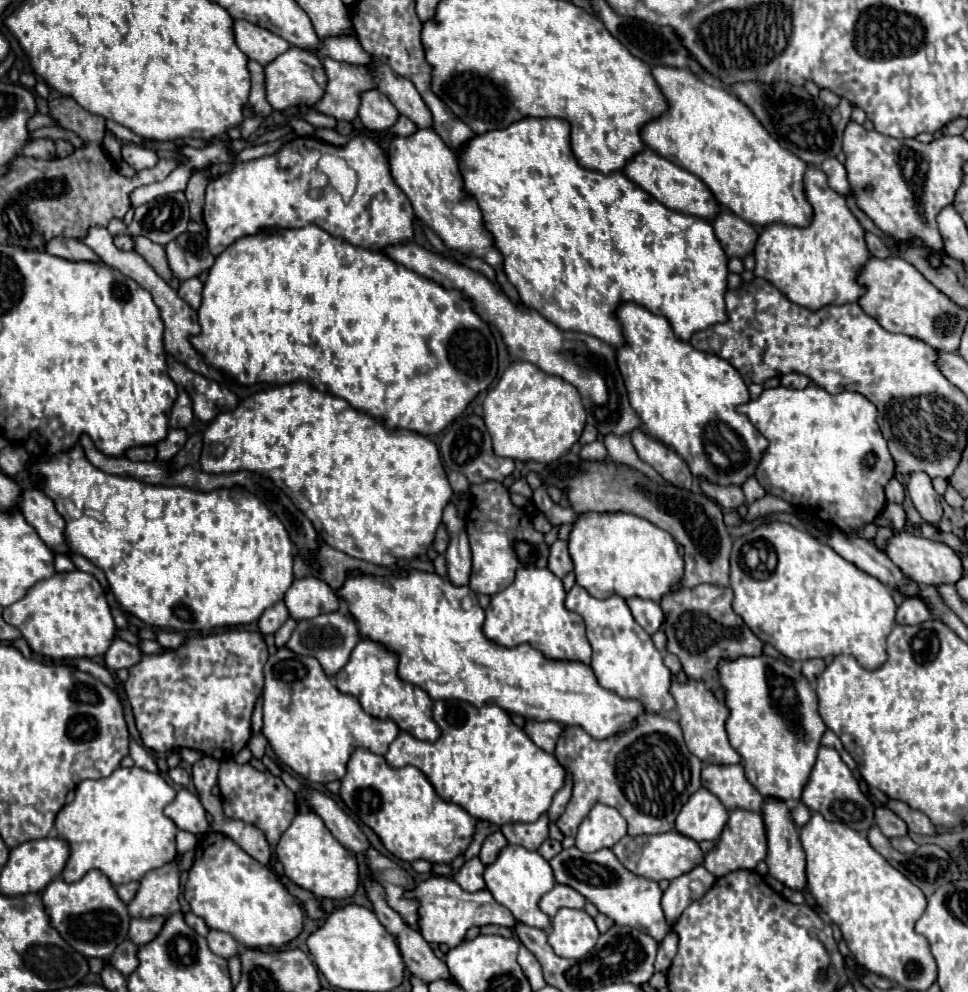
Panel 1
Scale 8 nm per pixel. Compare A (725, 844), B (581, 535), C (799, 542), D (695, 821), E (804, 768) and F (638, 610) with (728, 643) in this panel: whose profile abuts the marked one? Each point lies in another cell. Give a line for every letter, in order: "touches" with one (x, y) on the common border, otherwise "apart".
A: apart
B: touches (669, 593)
C: touches (735, 611)
D: apart
E: touches (733, 659)
F: touches (664, 615)

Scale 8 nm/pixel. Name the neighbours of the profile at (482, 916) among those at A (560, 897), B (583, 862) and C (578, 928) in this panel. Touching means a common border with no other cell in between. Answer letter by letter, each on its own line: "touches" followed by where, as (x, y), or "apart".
A: apart
B: apart
C: apart

